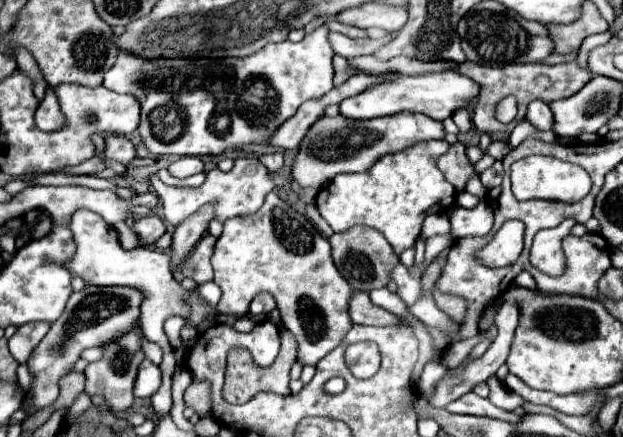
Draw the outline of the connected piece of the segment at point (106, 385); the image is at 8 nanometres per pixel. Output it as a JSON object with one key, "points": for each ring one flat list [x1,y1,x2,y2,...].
{"points":[[134,328,130,332,126,332,122,338,110,342,106,346,106,354,102,360,88,364,86,368,86,394,94,396,94,394,102,394,108,408,112,412,122,412,128,410,132,406,134,400,134,380,136,380,136,372,140,362,144,360,144,352,140,348,140,328]]}

